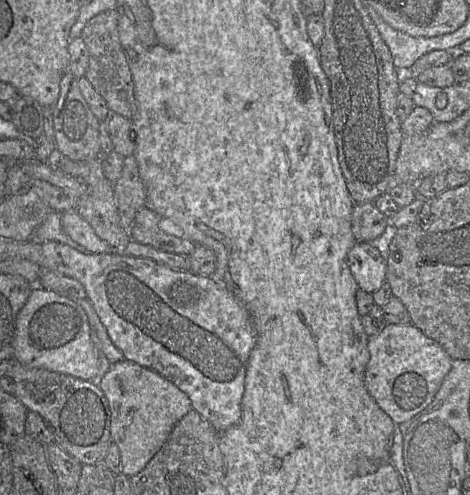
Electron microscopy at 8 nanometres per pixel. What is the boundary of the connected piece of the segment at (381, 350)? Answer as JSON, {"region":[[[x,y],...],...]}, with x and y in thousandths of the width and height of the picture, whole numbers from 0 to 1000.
{"region":[[[877,653],[821,655],[809,673],[783,681],[783,707],[779,784],[845,857],[872,848],[917,816],[962,741],[962,725],[949,709]]]}

